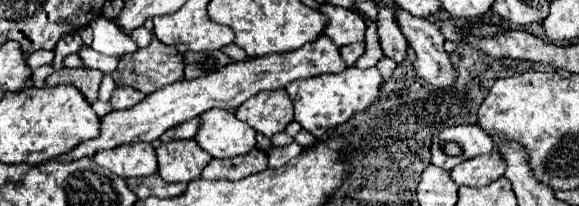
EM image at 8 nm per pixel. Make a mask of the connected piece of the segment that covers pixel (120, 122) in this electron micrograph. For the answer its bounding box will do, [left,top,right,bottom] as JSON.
[59,36,347,162]

